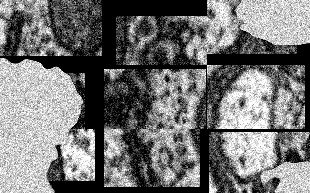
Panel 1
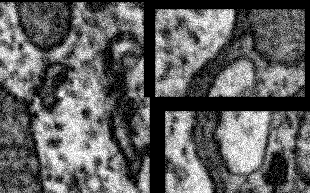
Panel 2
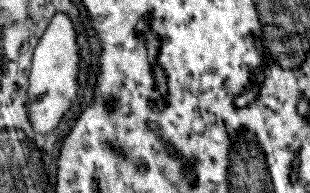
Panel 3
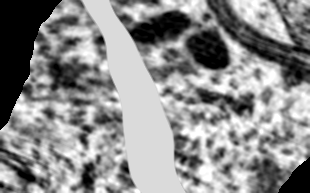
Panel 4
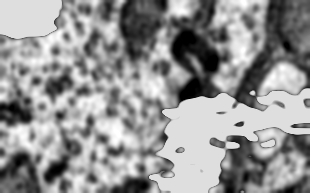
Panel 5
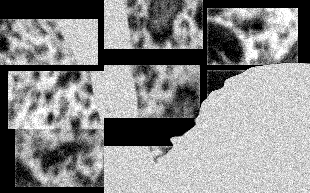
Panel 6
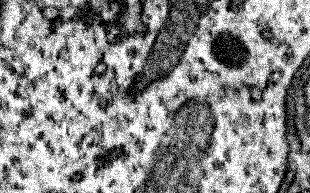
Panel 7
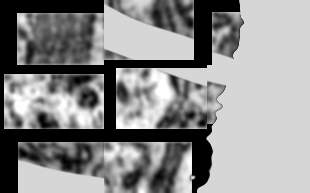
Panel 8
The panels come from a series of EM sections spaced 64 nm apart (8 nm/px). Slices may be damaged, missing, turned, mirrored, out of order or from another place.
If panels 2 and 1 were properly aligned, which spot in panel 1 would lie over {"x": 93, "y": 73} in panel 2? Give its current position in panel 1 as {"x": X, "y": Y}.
{"x": 129, "y": 89}

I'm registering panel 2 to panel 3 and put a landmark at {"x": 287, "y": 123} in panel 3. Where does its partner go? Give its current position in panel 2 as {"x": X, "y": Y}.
{"x": 3, "y": 42}

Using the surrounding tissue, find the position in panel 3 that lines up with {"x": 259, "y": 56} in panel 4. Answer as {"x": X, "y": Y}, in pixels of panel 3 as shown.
{"x": 89, "y": 54}

